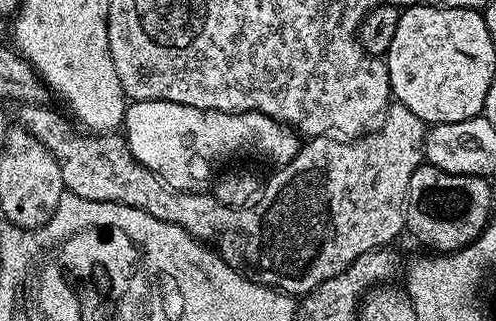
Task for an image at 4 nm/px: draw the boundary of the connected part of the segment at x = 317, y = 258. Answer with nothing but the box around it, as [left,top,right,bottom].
[18,102,428,296]

